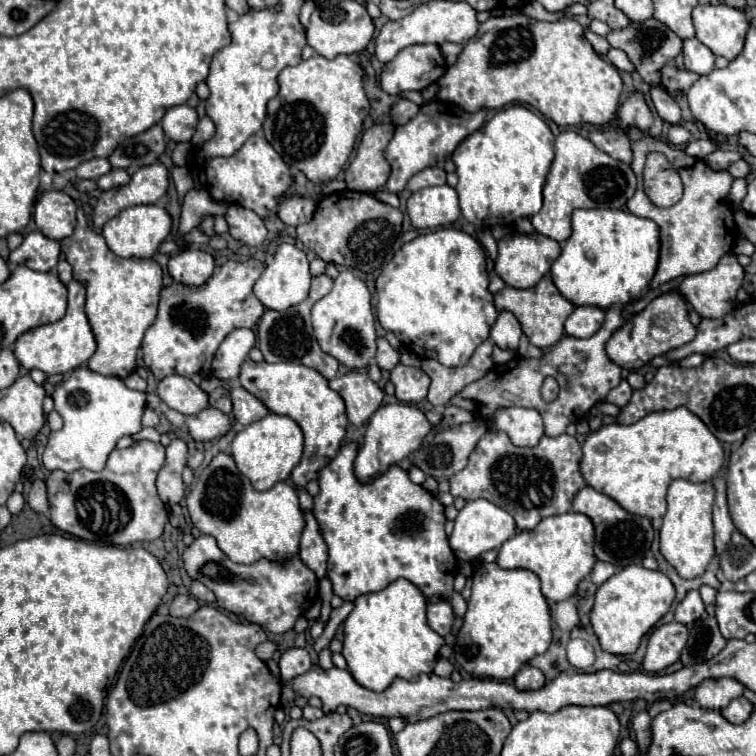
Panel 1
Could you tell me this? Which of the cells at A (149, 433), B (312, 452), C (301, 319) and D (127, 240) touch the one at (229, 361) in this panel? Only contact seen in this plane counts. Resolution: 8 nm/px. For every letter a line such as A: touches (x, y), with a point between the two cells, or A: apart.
A: apart
B: touches (240, 369)
C: touches (255, 336)
D: apart

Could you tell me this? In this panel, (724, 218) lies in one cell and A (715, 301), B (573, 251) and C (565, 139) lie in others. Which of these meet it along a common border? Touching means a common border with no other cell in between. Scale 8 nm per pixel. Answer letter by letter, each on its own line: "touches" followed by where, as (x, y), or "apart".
A: touches (711, 268)
B: touches (660, 241)
C: touches (635, 186)

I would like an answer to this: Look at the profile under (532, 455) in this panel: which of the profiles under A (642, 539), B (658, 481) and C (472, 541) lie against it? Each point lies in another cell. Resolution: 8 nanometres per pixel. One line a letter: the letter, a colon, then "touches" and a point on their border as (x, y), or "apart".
A: touches (575, 494)
B: touches (580, 463)
C: touches (497, 506)

